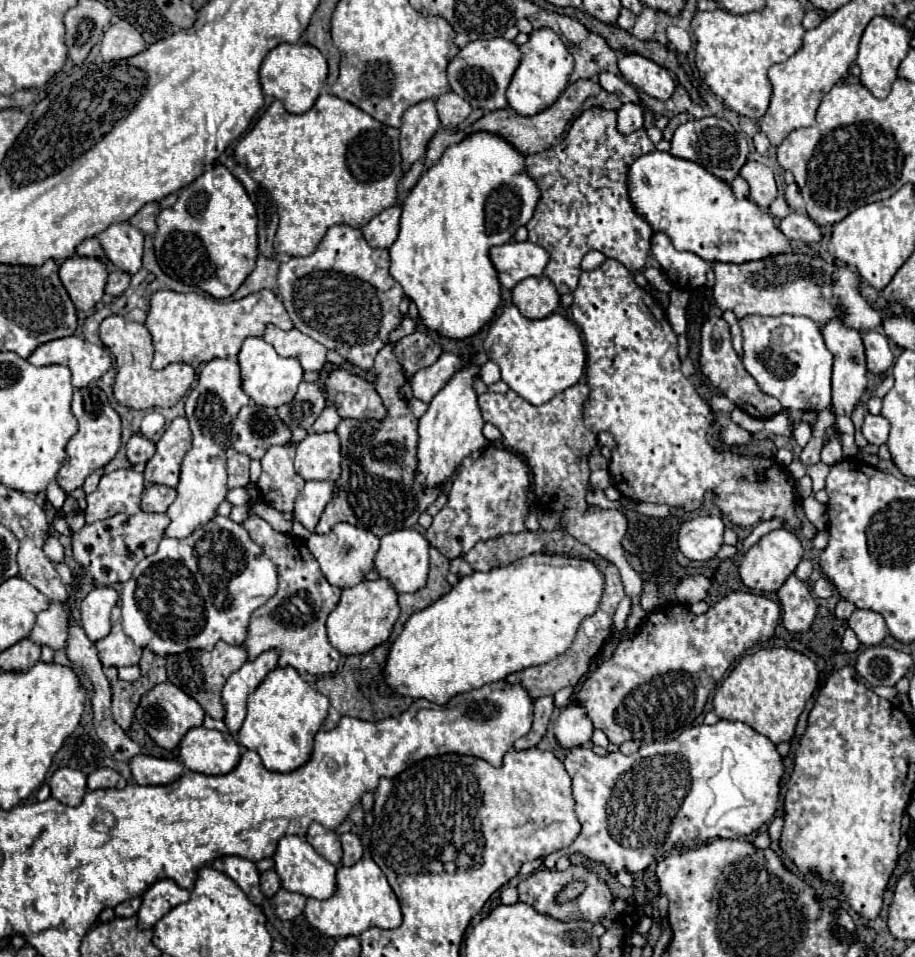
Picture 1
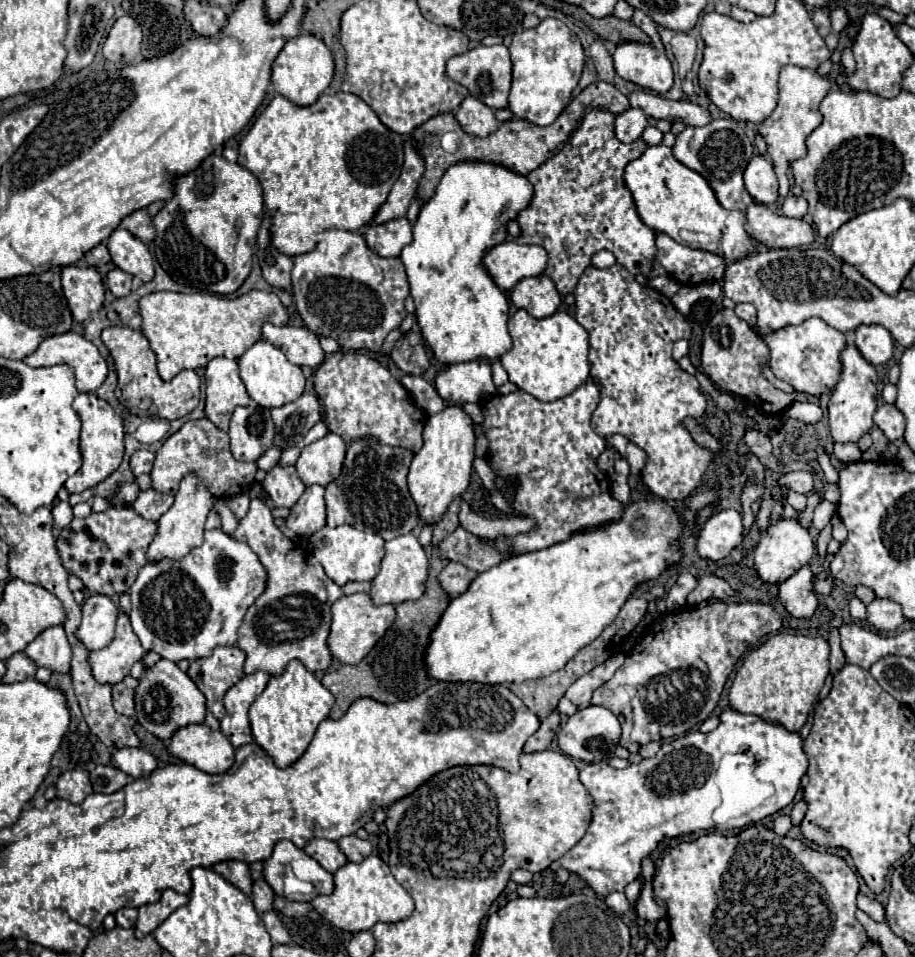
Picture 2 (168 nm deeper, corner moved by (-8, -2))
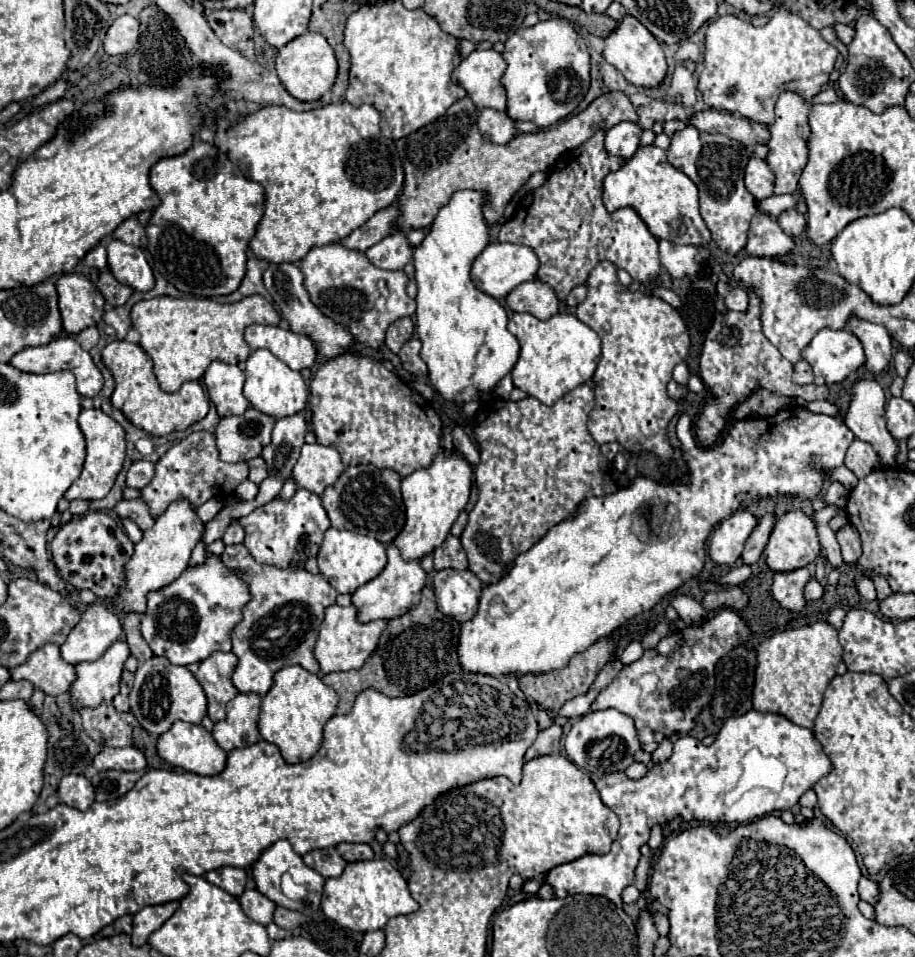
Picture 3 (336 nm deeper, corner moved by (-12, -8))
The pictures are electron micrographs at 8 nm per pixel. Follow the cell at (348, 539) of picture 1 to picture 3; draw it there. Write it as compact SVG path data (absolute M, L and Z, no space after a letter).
M329 528L325 532L323 544L317 554L319 562L319 572L321 576L339 592L339 594L353 594L359 586L367 584L369 580L377 578L381 570L387 566L387 556L385 556L385 544L381 544L373 536L363 536L357 532L349 530L335 530Z

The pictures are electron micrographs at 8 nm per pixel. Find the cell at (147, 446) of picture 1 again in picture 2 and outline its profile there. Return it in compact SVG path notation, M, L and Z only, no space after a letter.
M137 450L131 456L131 472L133 472L133 476L149 474L151 468L153 468L153 460L155 460L153 452L149 452L149 450Z

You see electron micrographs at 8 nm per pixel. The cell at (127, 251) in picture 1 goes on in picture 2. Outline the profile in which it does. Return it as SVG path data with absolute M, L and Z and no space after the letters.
M117 228L107 240L111 260L123 272L141 278L143 282L153 280L153 260L149 248L135 238L131 232Z

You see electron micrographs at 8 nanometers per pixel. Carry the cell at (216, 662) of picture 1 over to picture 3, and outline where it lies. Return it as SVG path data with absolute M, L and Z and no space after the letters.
M215 652L203 660L195 678L207 694L207 714L213 722L225 720L225 704L233 700L239 690L233 686L231 674L237 668L237 656L233 652Z

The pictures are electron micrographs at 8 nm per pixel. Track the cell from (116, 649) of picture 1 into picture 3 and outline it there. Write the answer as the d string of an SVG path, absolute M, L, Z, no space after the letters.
M117 640L95 662L77 664L77 680L71 686L71 698L79 706L99 706L101 700L113 700L119 694L123 664L131 656L129 644Z

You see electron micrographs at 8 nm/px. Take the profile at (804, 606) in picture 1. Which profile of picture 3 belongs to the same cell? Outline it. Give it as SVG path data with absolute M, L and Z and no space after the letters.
M799 568L787 574L773 576L773 598L791 612L801 612L807 604L805 584L811 580L807 568Z

